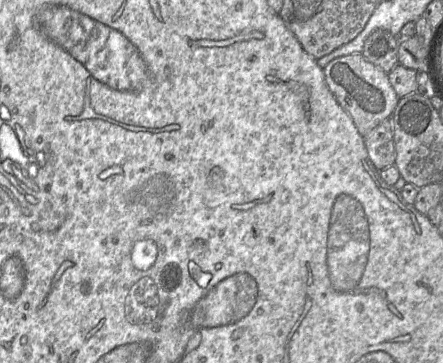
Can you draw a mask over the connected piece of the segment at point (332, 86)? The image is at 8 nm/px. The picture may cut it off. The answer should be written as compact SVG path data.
M362 54L338 57L329 62L323 71L329 90L352 118L362 136L368 134L384 119L391 117L399 97L390 84L388 73L366 60Z

